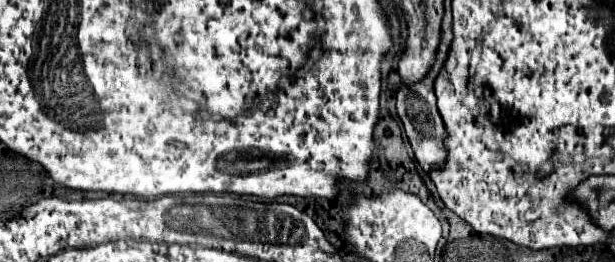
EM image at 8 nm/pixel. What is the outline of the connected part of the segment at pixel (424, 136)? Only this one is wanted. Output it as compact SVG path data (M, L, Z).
M433 68L421 82L417 82L413 86L401 86L399 92L397 92L399 118L403 120L405 134L411 142L415 158L427 174L433 168L441 168L445 164L445 158L447 158L447 146L445 146L447 128L445 128L443 118L439 116L439 110L437 110L437 104L435 104L435 92L433 92L435 78L437 78L437 70Z

